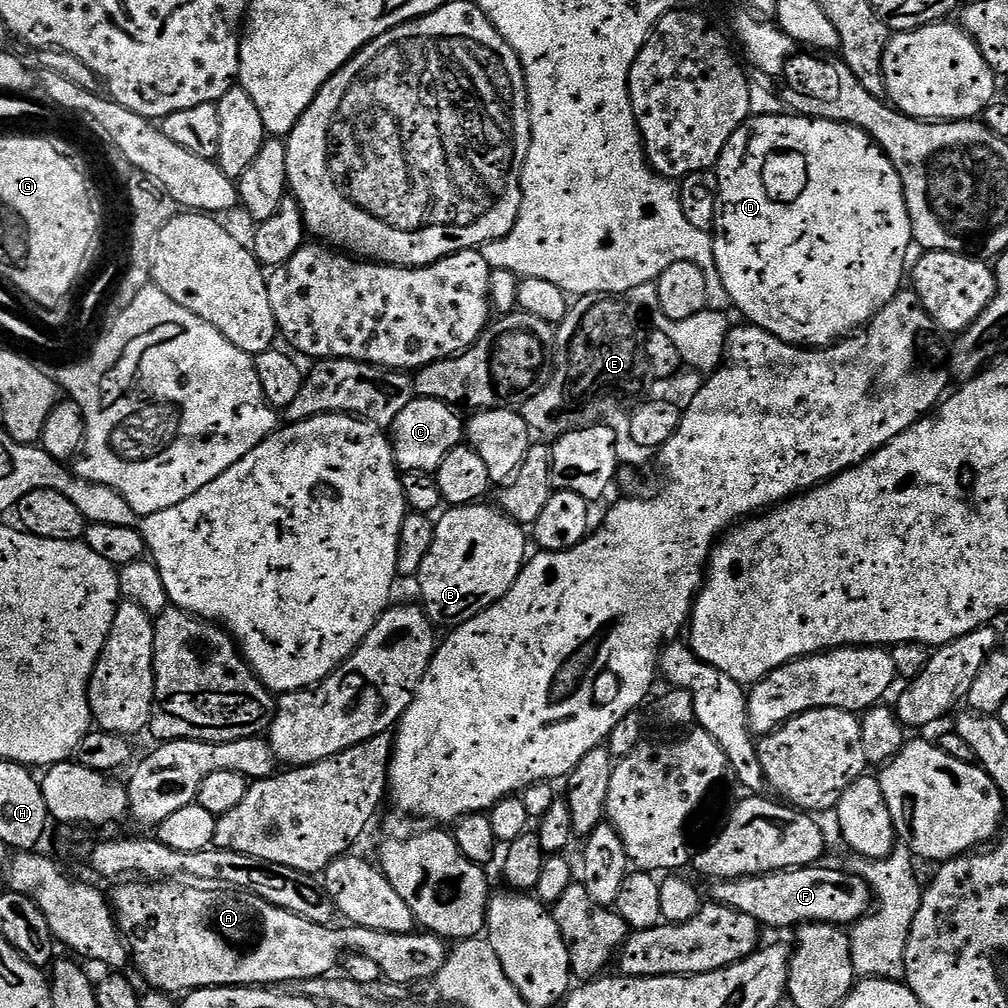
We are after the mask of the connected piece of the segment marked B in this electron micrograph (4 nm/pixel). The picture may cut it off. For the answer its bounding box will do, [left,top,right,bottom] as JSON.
[418,502,530,626]

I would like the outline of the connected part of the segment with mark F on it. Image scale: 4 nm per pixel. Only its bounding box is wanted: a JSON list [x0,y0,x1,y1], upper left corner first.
[711,866,874,929]

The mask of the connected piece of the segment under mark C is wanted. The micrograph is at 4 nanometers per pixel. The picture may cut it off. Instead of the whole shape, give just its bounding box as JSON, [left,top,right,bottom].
[390,398,466,474]

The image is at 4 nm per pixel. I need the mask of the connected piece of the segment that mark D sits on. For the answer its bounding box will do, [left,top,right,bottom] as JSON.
[711,114,912,348]

